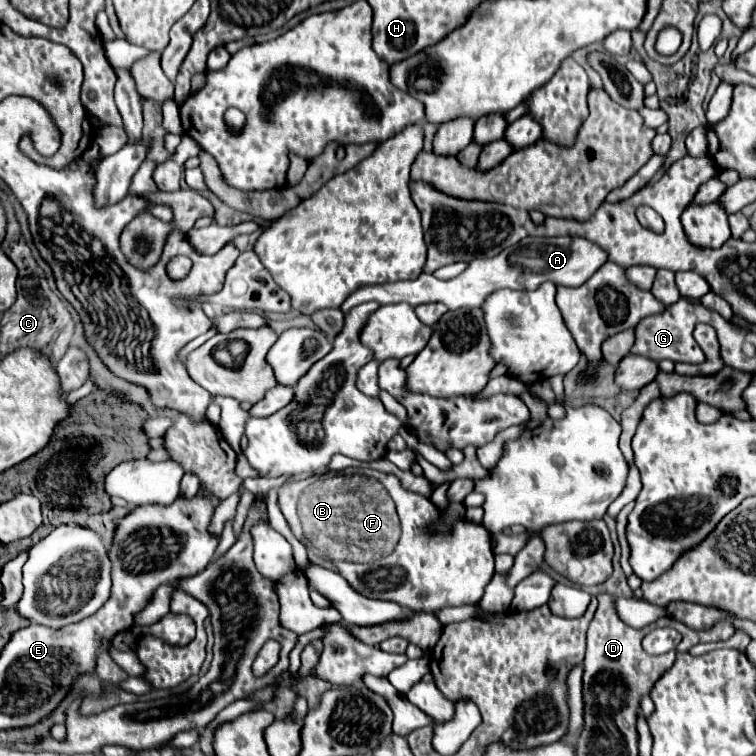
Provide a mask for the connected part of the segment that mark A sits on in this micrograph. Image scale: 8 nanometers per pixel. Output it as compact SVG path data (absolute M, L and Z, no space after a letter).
M527 237L519 241L519 245L513 245L511 249L503 249L503 253L491 257L491 259L473 259L469 261L467 269L457 275L455 279L441 281L429 273L423 273L415 281L399 281L399 283L383 283L383 285L369 285L363 289L357 289L343 305L341 311L347 313L355 305L365 301L377 301L379 305L387 303L409 303L411 307L423 305L423 303L445 303L451 311L461 307L481 307L485 297L497 289L537 289L543 281L551 281L555 285L567 285L567 287L579 287L583 285L603 263L607 261L607 253L583 239L583 237Z

